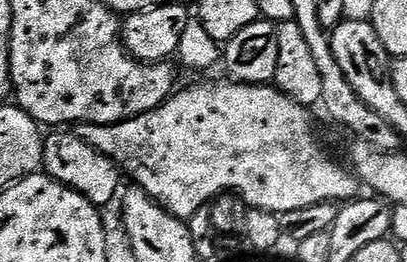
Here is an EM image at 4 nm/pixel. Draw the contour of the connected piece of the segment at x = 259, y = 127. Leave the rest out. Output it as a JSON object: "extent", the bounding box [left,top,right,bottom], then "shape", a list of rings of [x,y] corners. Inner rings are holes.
{"extent":[75,80,359,220],"shape":[[[224,80],[225,82],[209,82],[206,86],[193,86],[190,90],[178,89],[172,98],[159,108],[155,108],[146,114],[140,114],[134,118],[129,118],[126,122],[116,122],[110,126],[96,126],[90,122],[78,125],[75,133],[81,137],[84,142],[91,144],[103,156],[107,156],[119,167],[126,175],[134,178],[136,185],[140,189],[149,193],[154,202],[168,210],[169,213],[182,220],[194,218],[199,212],[199,208],[210,205],[218,196],[226,192],[232,192],[234,195],[245,197],[244,205],[254,210],[266,210],[272,214],[280,216],[283,212],[295,212],[295,208],[311,208],[311,204],[323,204],[331,202],[334,204],[344,204],[358,197],[359,179],[352,169],[344,161],[336,162],[331,155],[325,151],[325,146],[321,143],[321,138],[317,135],[317,130],[313,127],[313,118],[306,107],[301,106],[295,100],[288,98],[285,93],[272,84],[262,84],[251,86],[247,82],[238,82],[236,80]]]}

